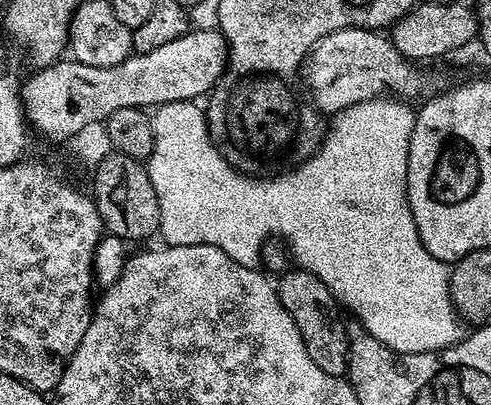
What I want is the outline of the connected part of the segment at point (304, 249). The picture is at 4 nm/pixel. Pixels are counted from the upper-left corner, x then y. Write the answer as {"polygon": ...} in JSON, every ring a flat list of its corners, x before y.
{"polygon":[[381,96,359,102,345,110,339,110,331,119,330,129,325,133,324,140,320,143,316,153,311,154,299,166,289,169,287,172,277,173,275,176,242,174,233,168,220,155,218,148,212,145,212,138,208,134,208,122,204,118,205,107,203,105,190,101,171,102,165,106,155,107,154,113,151,115,152,153,146,159,146,169,150,176,150,184,154,184,154,192,158,196,159,237,164,237,163,241,170,246,210,244,214,248,222,248,222,252,226,252,226,256,230,256,230,260,238,260,238,264,254,270,261,265,260,250,264,247,265,242,275,236,286,243,287,249,299,269,308,270,314,276,318,276,318,280,322,280,322,284,331,288,333,294,336,295,337,302,347,313,348,310,352,313,352,316,364,327,365,332,374,336,374,340,386,344,386,348,390,348,395,354,421,354,422,352,444,350,448,346,456,345,464,337,466,330,458,317,456,304,452,301,449,263,438,260,434,256,430,256,430,252,426,252,426,248,418,236,418,228,414,224,414,216,410,212,408,203,406,172,410,156,410,136,414,132,416,123,416,110,408,106,411,105,407,101,397,100,392,96]]}

